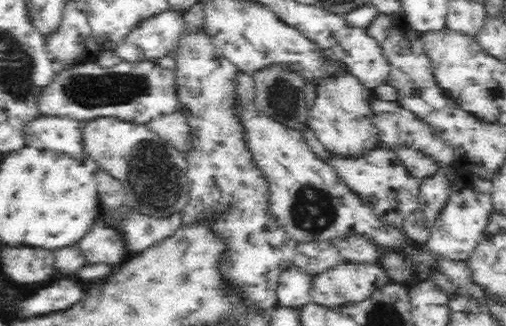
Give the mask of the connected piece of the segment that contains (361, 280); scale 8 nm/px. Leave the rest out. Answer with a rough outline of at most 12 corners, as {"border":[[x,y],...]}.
{"border":[[338,264],[312,278],[312,302],[369,298],[389,282],[379,264]]}

